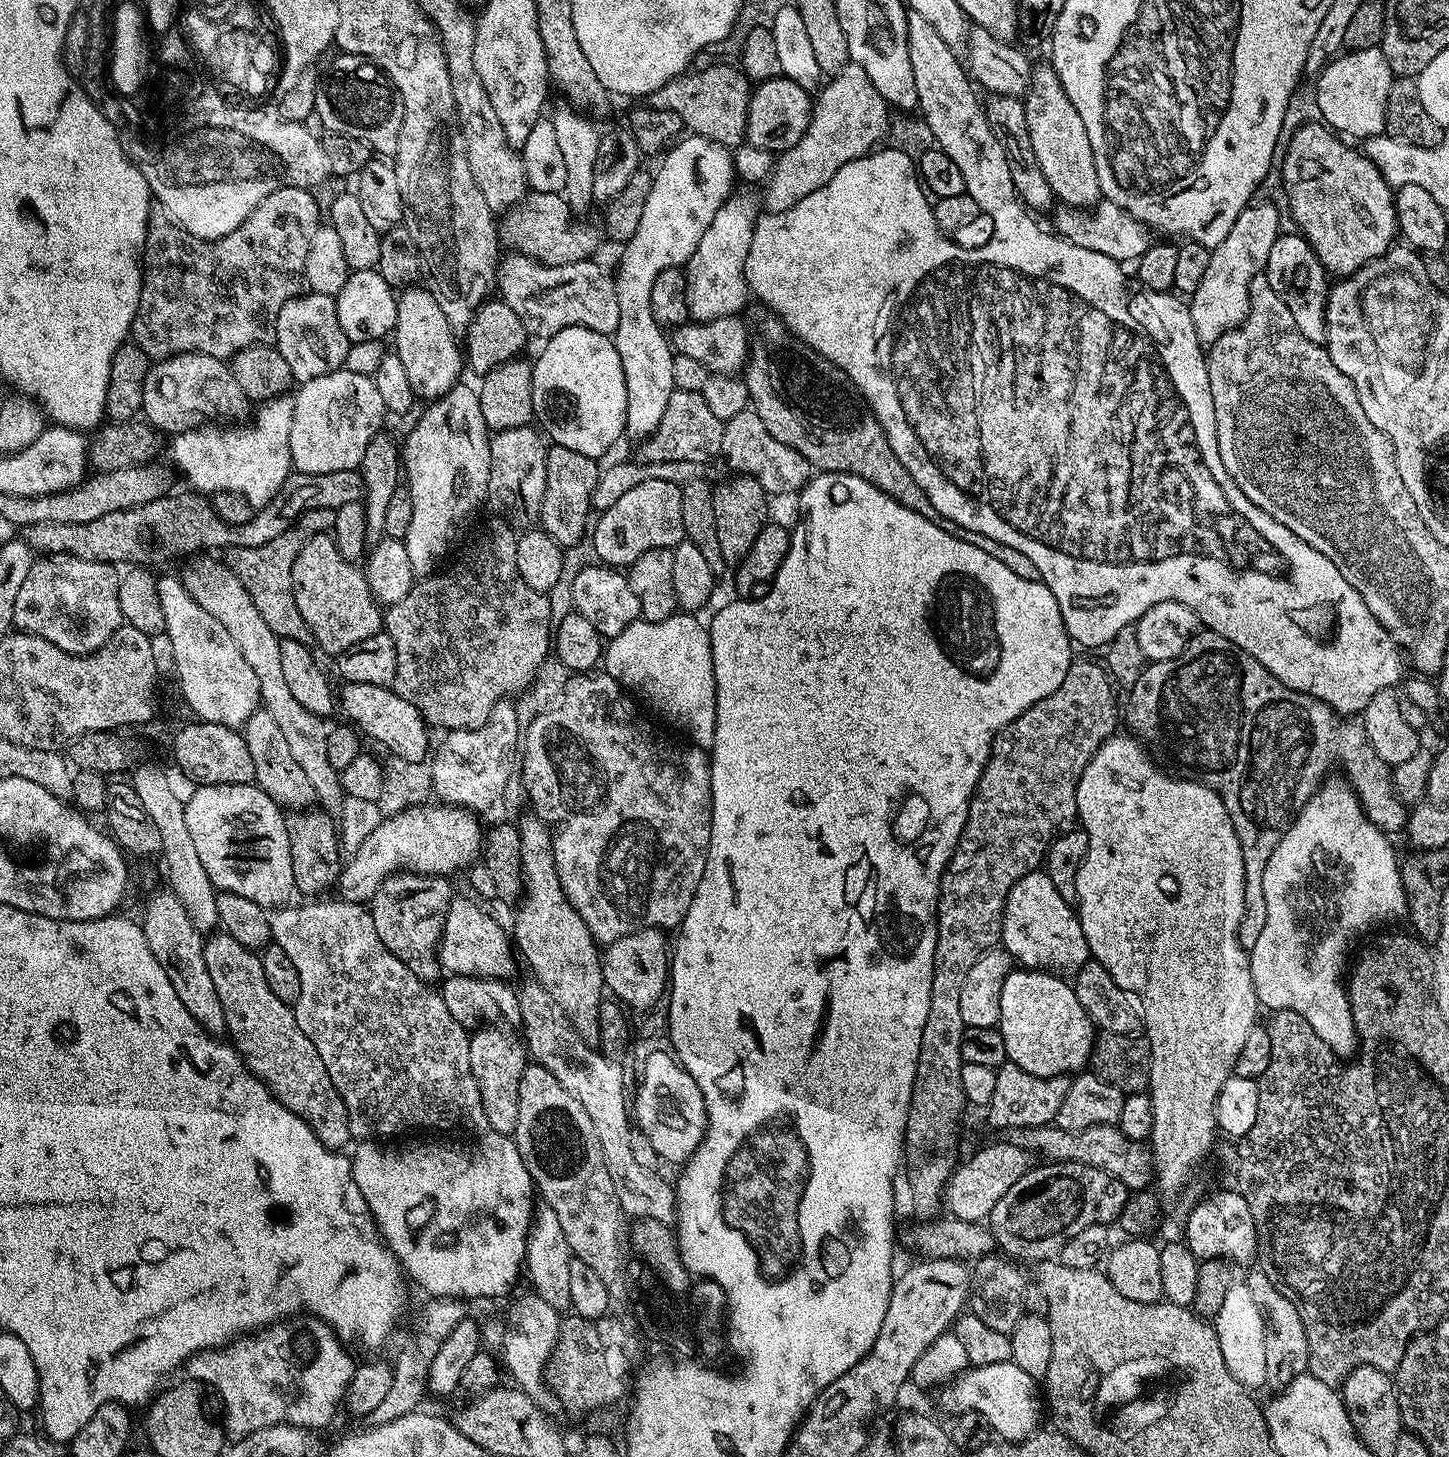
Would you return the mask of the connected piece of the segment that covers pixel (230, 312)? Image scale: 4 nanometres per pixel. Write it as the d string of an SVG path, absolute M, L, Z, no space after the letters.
M279 188L274 190L258 205L251 214L230 234L226 234L217 240L200 240L194 234L183 232L175 224L167 219L153 219L148 225L148 237L144 240L144 250L142 253L142 290L140 291L140 301L136 316L132 320L132 330L130 333L134 343L143 350L149 361L166 360L169 356L177 356L183 352L201 352L207 356L213 356L219 360L228 362L236 352L254 346L255 344L267 344L276 335L276 319L278 310L286 306L295 296L301 295L305 291L304 271L306 270L306 250L310 250L310 238L314 238L314 230L322 227L322 208L316 205L316 200L311 191L306 188Z

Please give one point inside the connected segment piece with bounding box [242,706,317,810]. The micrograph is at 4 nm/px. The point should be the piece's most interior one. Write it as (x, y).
(277, 774)

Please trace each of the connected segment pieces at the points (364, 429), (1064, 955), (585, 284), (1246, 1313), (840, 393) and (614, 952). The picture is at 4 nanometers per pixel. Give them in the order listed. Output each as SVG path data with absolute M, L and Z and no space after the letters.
M341 370L322 374L322 378L314 378L310 382L300 384L294 392L294 418L290 422L290 454L293 469L306 474L330 474L334 470L359 469L362 454L366 454L370 438L374 438L376 433L381 431L383 424L380 423L384 419L386 413L382 406L382 398L378 394L375 379L371 376Z
M1037 870L1026 874L1010 890L1004 907L1004 929L1000 935L1004 951L1011 954L1017 965L1028 970L1048 972L1051 976L1061 978L1075 977L1076 971L1085 964L1089 958L1086 934L1082 934L1079 915L1069 901L1054 890L1054 882L1050 882L1047 871Z
M507 253L497 265L499 297L518 315L531 339L546 342L572 325L582 325L603 336L612 336L618 326L616 282L596 265L595 259L548 267L520 253Z
M1247 1283L1232 1285L1230 1294L1226 1294L1226 1302L1222 1302L1222 1310L1214 1317L1214 1327L1230 1374L1234 1374L1234 1378L1238 1378L1238 1382L1249 1390L1256 1390L1259 1384L1267 1385L1266 1321Z
M763 306L755 307L749 307L746 312L750 331L748 363L742 379L748 387L751 411L762 418L766 430L770 430L778 442L786 442L798 450L798 454L802 454L802 458L806 458L817 473L854 474L870 482L870 486L878 486L878 490L894 498L894 502L922 514L922 518L934 521L939 528L946 530L946 534L954 534L962 538L962 542L970 542L970 546L986 550L990 558L998 558L998 562L1014 570L1018 578L1040 580L1038 566L1034 566L1034 562L1030 562L1022 550L1014 550L1014 546L986 538L986 534L966 530L958 526L958 522L950 522L950 518L938 514L930 498L926 498L926 490L914 482L910 470L906 470L906 466L898 462L898 454L890 450L890 442L878 418L846 373L799 340L773 312Z
M640 928L637 932L618 938L613 944L607 945L602 952L604 965L604 987L621 1005L639 1010L652 1010L656 1003L665 995L670 984L670 944L664 941L665 933L659 928Z

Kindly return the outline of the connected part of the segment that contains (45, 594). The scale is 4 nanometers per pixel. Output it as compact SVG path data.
M64 552L41 555L30 566L30 574L26 574L26 582L22 582L18 598L14 598L13 625L21 633L41 636L46 642L58 646L58 650L72 656L88 656L100 649L120 629L122 617L118 606L119 585L120 576L113 565L67 556Z

